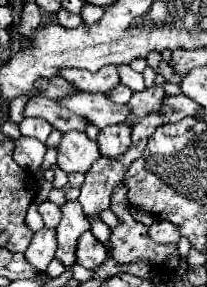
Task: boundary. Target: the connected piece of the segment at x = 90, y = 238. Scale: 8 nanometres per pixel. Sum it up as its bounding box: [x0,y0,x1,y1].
[76,231,108,271]

